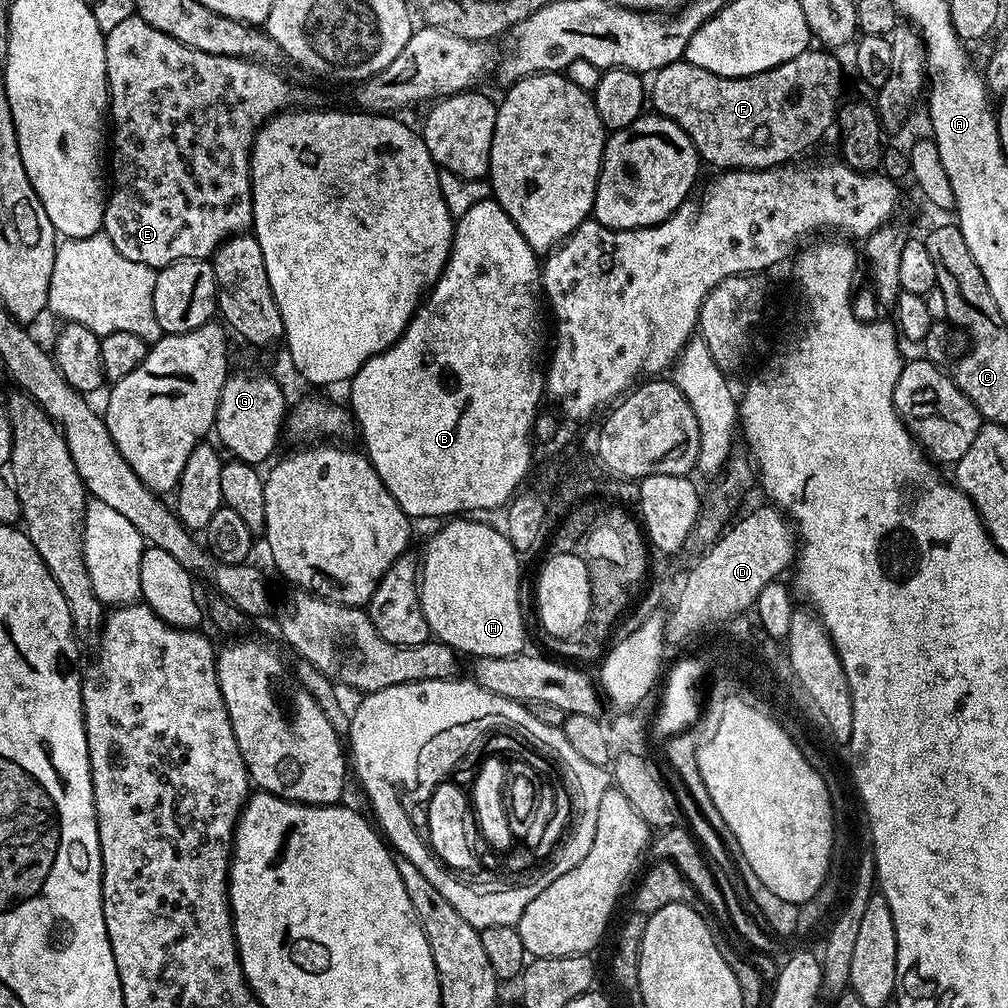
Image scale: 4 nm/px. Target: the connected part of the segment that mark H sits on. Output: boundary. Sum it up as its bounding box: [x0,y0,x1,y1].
[418,518,524,657]

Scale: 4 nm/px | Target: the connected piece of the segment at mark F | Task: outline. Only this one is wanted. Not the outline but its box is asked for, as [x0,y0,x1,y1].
[650,50,842,170]

